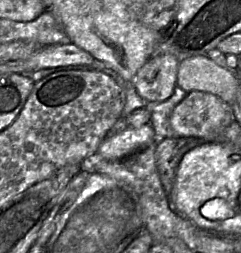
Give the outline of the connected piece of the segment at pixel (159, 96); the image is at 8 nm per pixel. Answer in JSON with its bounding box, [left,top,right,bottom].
[134,54,179,102]

